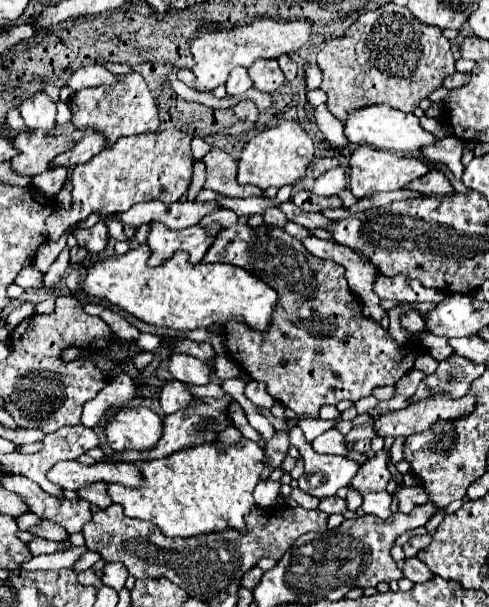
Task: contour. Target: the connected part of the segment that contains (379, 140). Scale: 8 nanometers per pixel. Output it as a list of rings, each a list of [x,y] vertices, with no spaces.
[[[372,104],[360,110],[348,112],[348,118],[344,120],[344,136],[352,144],[366,144],[366,146],[374,146],[380,150],[400,152],[400,154],[418,152],[420,148],[436,142],[436,138],[420,126],[414,114],[404,114],[400,110],[394,110],[388,104]]]

